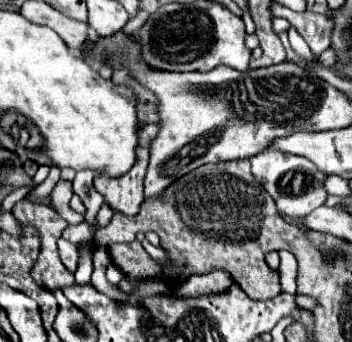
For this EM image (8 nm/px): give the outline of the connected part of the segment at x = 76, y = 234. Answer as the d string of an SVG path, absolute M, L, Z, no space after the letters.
M81 222L81 224L77 224L77 226L67 226L67 228L63 230L63 238L69 240L69 242L73 242L73 244L85 242L87 236L89 236L89 238L93 236L93 232L91 232L91 228L89 228L87 222Z

